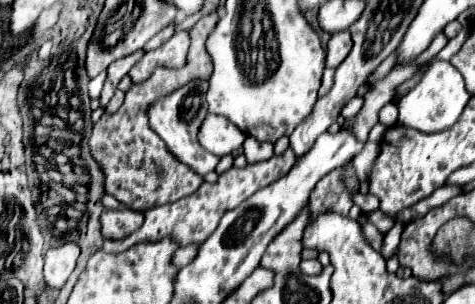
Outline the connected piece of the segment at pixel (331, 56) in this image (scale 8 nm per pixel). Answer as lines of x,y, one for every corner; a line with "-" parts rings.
337,32
331,36
331,40
327,42
327,66
329,68
337,68
349,54
351,50
351,36
349,32

